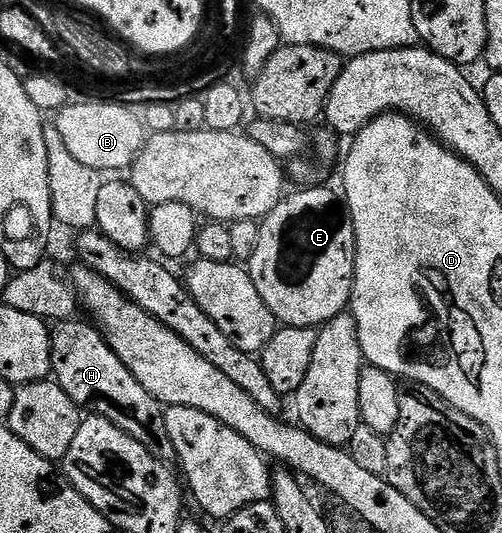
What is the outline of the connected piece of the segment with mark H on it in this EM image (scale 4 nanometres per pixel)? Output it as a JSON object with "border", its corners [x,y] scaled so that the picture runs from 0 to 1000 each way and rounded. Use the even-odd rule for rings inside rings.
{"border":[[[120,602],[102,615],[104,625],[104,704],[110,717],[129,734],[153,764],[189,767],[235,805],[243,805],[267,827],[275,827],[301,854],[325,869],[353,867],[347,827],[331,812],[329,758],[275,722],[275,707],[243,685],[235,662],[181,604]]]}

